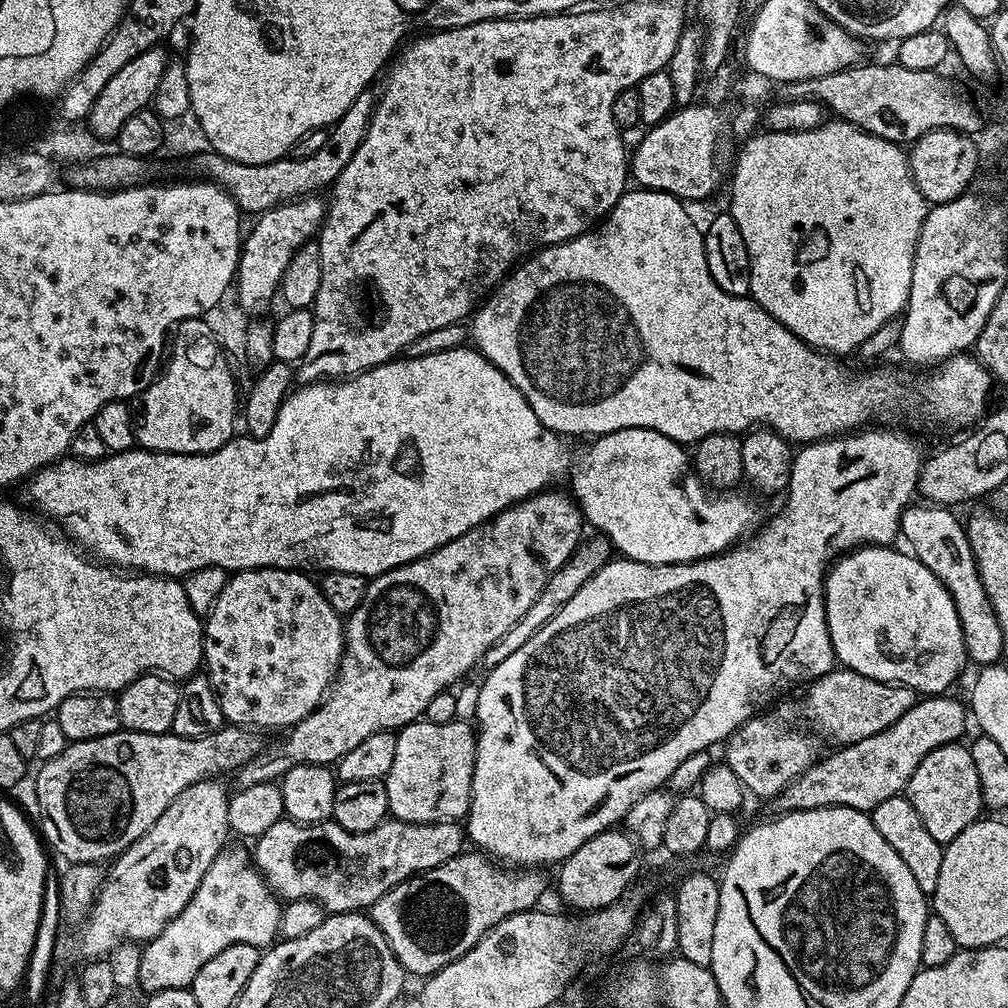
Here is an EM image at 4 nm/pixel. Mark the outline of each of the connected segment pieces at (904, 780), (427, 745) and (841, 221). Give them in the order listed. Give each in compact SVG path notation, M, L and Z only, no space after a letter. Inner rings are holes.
M932 694L927 698L917 699L916 704L906 714L902 714L894 724L888 728L868 736L854 744L845 745L837 749L836 753L826 758L823 757L790 783L777 795L772 804L778 808L779 813L797 812L806 809L820 809L830 807L841 807L858 809L870 812L886 798L899 795L908 785L910 775L918 768L919 762L936 749L938 746L955 743L959 741L966 728L967 720L970 720L970 712L956 700L951 700L948 694Z
M427 718L412 721L396 732L394 763L383 779L389 813L411 824L463 821L472 797L475 761L476 732L469 721L454 719L441 724Z
M839 118L825 119L814 130L805 132L769 132L761 131L759 134L753 134L743 141L740 153L736 156L736 169L732 172L732 205L730 211L734 222L738 222L738 230L742 230L742 242L746 242L746 250L750 254L750 296L757 304L761 304L764 309L772 315L775 320L782 322L786 330L793 332L802 342L806 342L810 347L822 352L829 353L837 358L844 358L847 352L855 353L860 344L866 342L872 334L888 319L899 317L908 306L908 295L910 294L910 282L914 274L914 258L916 257L916 247L918 246L918 234L922 230L922 222L926 218L930 207L927 200L922 198L922 194L914 186L914 178L908 169L908 153L899 143L888 141L886 138L876 137L872 133L864 132L853 124Z

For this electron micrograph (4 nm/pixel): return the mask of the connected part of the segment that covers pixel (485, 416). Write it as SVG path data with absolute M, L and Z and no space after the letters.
M463 346L442 350L441 353L426 354L424 357L390 360L377 368L369 368L359 376L350 376L339 382L317 382L297 387L285 397L278 410L273 430L261 440L240 434L227 440L218 450L203 456L150 452L136 446L131 452L113 452L101 460L61 458L56 463L32 473L26 484L29 500L27 503L37 504L45 517L53 516L48 518L53 521L61 520L65 528L63 531L93 557L120 570L143 570L154 576L173 578L183 578L189 572L197 572L199 568L206 566L218 566L225 570L245 568L312 570L312 567L316 567L320 568L319 570L345 572L365 578L381 576L392 568L409 564L412 560L427 556L435 548L449 544L454 538L466 534L486 520L491 520L517 500L524 500L528 496L543 492L549 485L559 485L556 483L566 479L571 468L570 495L580 505L581 517L587 523L589 520L596 527L595 531L602 534L621 557L629 560L647 564L689 564L695 560L705 560L708 556L718 556L727 552L757 527L756 504L750 497L743 496L740 490L709 491L704 481L696 475L689 453L688 456L684 453L687 452L685 445L666 438L666 434L658 434L658 430L627 428L595 437L588 442L592 444L586 445L573 460L571 450L563 442L565 443L557 433L546 431L538 414L530 410L526 398L522 398L522 394L513 386L510 378L506 378L506 374L498 370L498 366L491 364L482 353L476 351L475 347Z

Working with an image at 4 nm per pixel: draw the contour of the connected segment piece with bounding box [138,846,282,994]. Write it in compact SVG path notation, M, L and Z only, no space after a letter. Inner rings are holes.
M225 846L210 862L210 870L202 874L202 882L198 882L198 890L194 890L194 898L154 939L143 945L138 966L139 987L151 994L158 990L187 988L194 982L194 974L214 958L214 954L222 954L226 946L249 944L261 950L267 949L280 936L280 915L282 900L269 886L264 875L256 867L253 857L244 848Z

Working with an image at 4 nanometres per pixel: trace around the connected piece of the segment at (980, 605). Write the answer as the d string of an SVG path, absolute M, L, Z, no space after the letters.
M909 503L904 509L900 519L900 536L909 544L905 545L912 555L920 559L922 566L926 566L930 574L946 586L950 598L954 598L954 610L958 610L958 622L962 622L962 638L966 642L969 661L976 666L995 664L1006 652L1006 646L1002 642L1002 628L998 626L990 600L986 598L965 525L952 513L955 511L951 507L916 503Z

